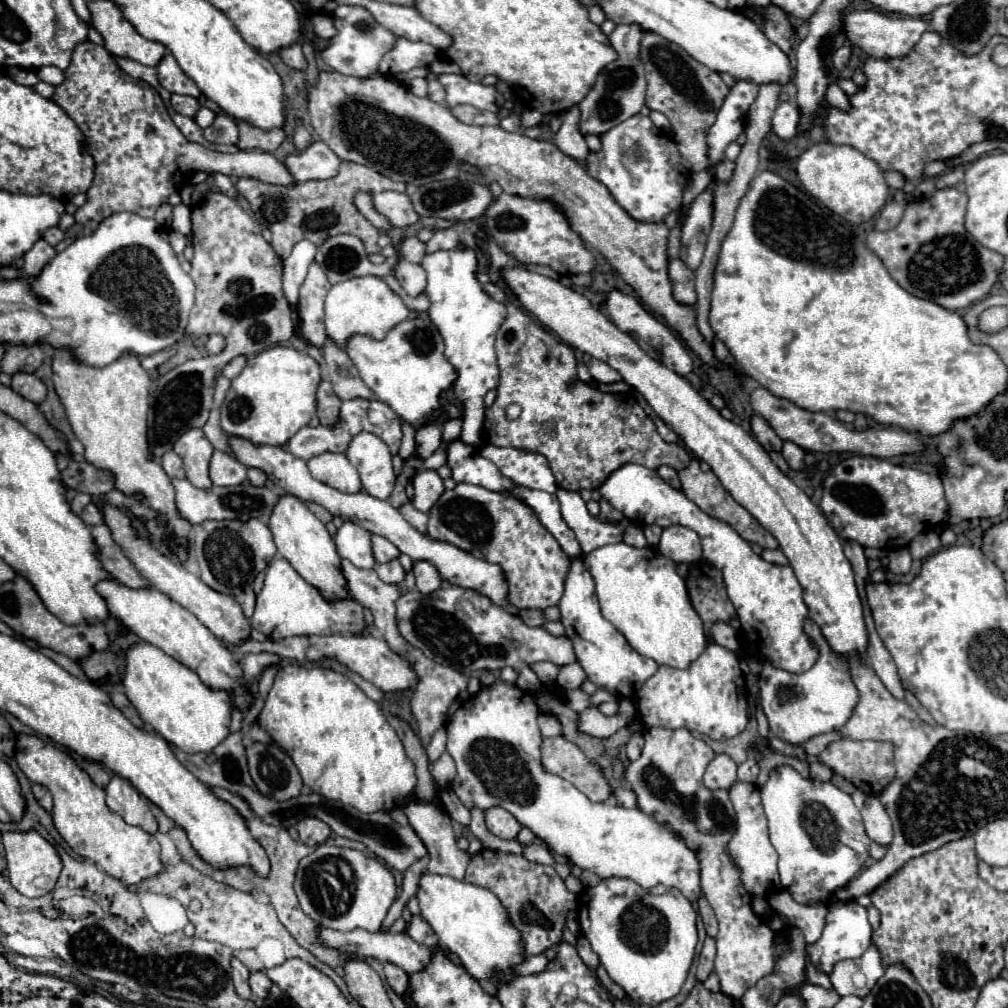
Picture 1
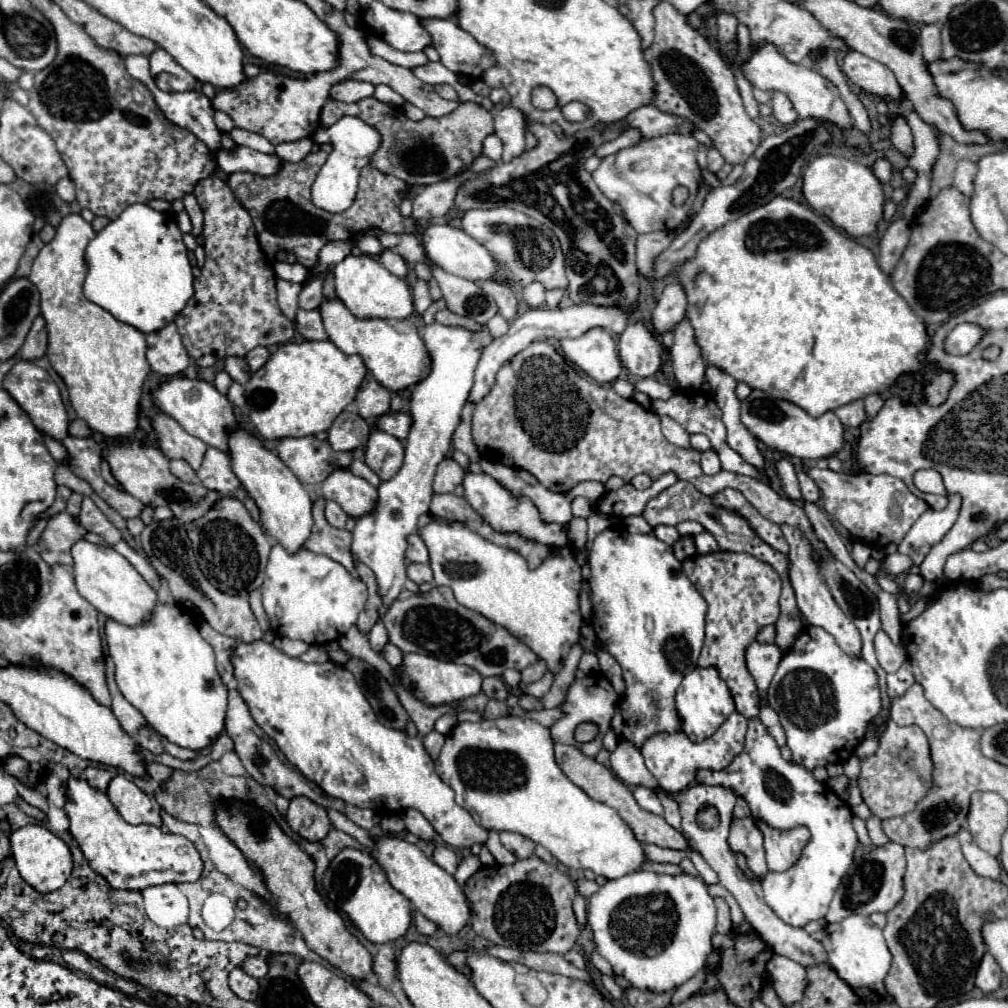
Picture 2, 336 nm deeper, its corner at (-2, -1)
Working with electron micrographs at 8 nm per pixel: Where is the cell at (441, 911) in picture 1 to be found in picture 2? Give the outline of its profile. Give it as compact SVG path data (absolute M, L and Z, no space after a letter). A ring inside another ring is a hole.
M385 834L375 840L375 850L373 850L375 860L379 866L385 870L391 886L405 894L411 904L429 920L433 920L445 934L457 934L471 918L469 902L461 890L461 886L455 882L451 874L447 874L441 866L437 866L431 858L427 858L419 846L403 840L401 836L391 836Z

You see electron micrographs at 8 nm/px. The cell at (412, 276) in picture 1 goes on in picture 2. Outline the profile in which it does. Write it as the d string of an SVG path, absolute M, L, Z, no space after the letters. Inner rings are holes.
M383 250L383 252L379 254L379 262L381 262L389 272L393 272L395 276L399 276L399 278L405 278L405 276L407 276L407 262L405 262L399 254L395 254L395 252L391 252L391 250Z

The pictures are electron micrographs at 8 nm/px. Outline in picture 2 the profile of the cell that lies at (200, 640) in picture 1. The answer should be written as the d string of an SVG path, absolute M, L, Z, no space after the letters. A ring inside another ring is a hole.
M81 538L73 544L71 556L73 556L75 586L79 594L99 612L127 626L137 626L151 616L157 604L157 592L141 578L141 574L121 554L117 554L113 548L105 548L103 544L91 544Z

